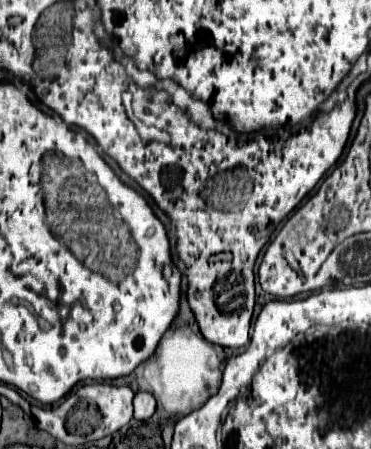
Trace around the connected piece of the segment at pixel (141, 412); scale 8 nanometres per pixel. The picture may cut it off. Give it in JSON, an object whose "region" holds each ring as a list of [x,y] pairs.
{"region":[[[136,393],[134,397],[134,419],[138,421],[146,421],[154,415],[156,411],[156,401],[152,397],[152,393]]]}

